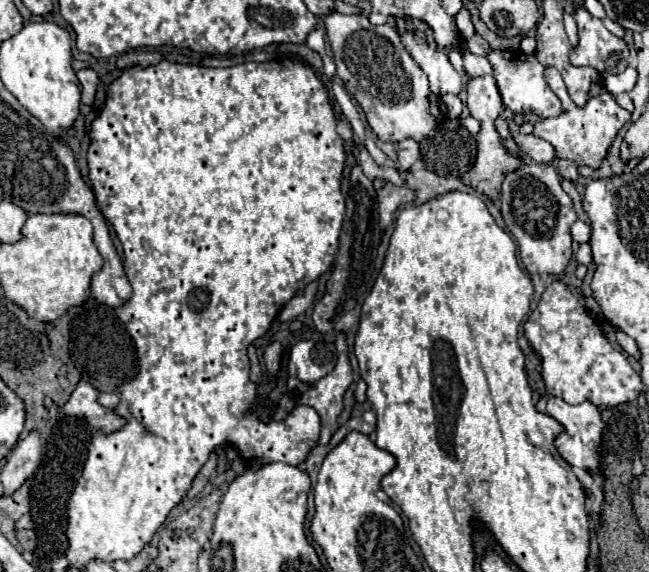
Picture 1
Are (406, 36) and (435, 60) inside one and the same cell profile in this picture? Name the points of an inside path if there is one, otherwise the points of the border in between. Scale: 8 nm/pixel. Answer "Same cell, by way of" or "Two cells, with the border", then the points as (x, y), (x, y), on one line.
Same cell, by way of (419, 54)

